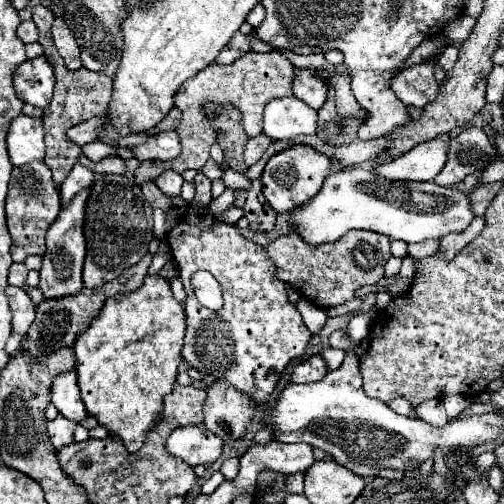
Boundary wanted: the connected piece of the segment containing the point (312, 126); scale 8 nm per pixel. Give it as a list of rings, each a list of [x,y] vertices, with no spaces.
[[[297,97],[271,101],[263,111],[263,133],[273,139],[289,139],[293,135],[313,135],[317,131],[317,111],[309,109]]]

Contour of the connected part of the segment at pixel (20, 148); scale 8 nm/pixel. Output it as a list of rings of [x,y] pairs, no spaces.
[[[29,115],[15,117],[13,123],[9,125],[7,149],[9,149],[11,163],[15,167],[25,165],[29,161],[41,161],[45,157],[41,119]]]

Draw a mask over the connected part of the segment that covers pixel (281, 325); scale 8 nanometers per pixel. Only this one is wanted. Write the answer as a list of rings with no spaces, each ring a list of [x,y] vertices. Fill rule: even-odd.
[[[181,219],[173,231],[167,237],[171,245],[173,259],[177,261],[179,267],[179,279],[183,281],[183,287],[187,291],[187,301],[185,301],[185,319],[187,319],[187,331],[185,331],[185,345],[183,345],[183,359],[195,367],[197,371],[203,373],[205,381],[221,379],[225,377],[229,383],[233,383],[235,389],[239,389],[245,395],[255,397],[255,403],[261,405],[269,399],[269,395],[275,391],[277,381],[285,367],[295,359],[305,355],[311,335],[309,329],[305,327],[299,311],[287,301],[285,293],[285,283],[273,279],[273,263],[269,257],[265,257],[265,249],[247,241],[245,237],[239,235],[239,229],[235,225],[227,225],[221,221],[215,221],[213,227],[193,227],[189,221]],[[199,269],[209,271],[221,291],[223,291],[223,307],[221,311],[209,311],[199,305],[199,301],[193,295],[191,289],[191,275]]]

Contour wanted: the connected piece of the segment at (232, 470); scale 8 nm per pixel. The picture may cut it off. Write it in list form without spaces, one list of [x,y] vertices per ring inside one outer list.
[[[227,459],[227,461],[223,461],[221,473],[225,475],[225,481],[233,481],[235,475],[237,475],[237,469],[239,469],[239,459]]]

